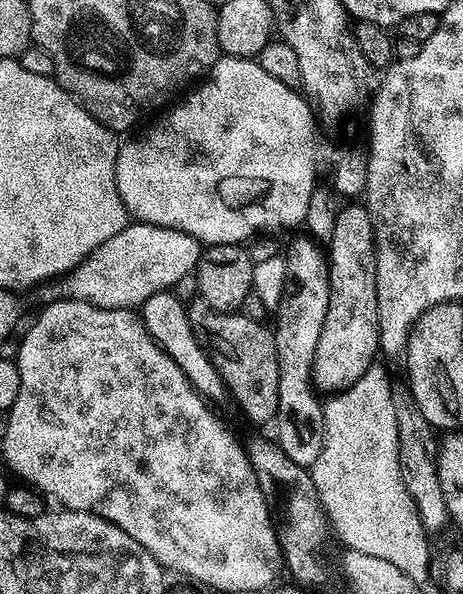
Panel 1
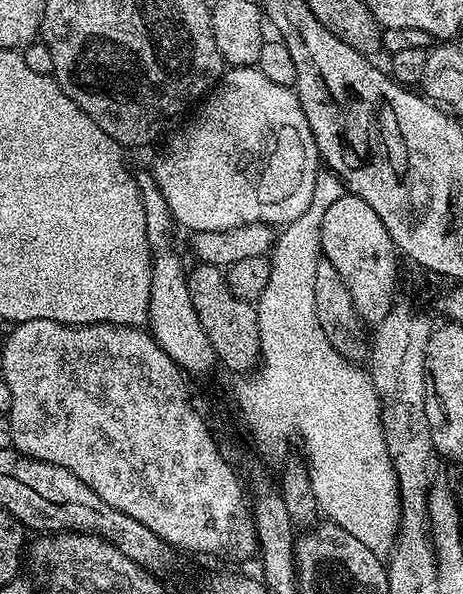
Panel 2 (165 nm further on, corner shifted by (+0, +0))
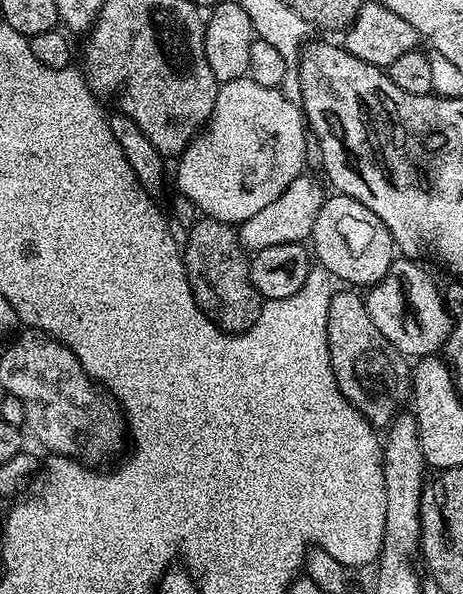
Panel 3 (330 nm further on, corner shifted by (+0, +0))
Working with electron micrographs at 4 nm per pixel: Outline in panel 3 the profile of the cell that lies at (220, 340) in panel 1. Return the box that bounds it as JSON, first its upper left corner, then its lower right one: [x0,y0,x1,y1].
[182,218,262,332]

